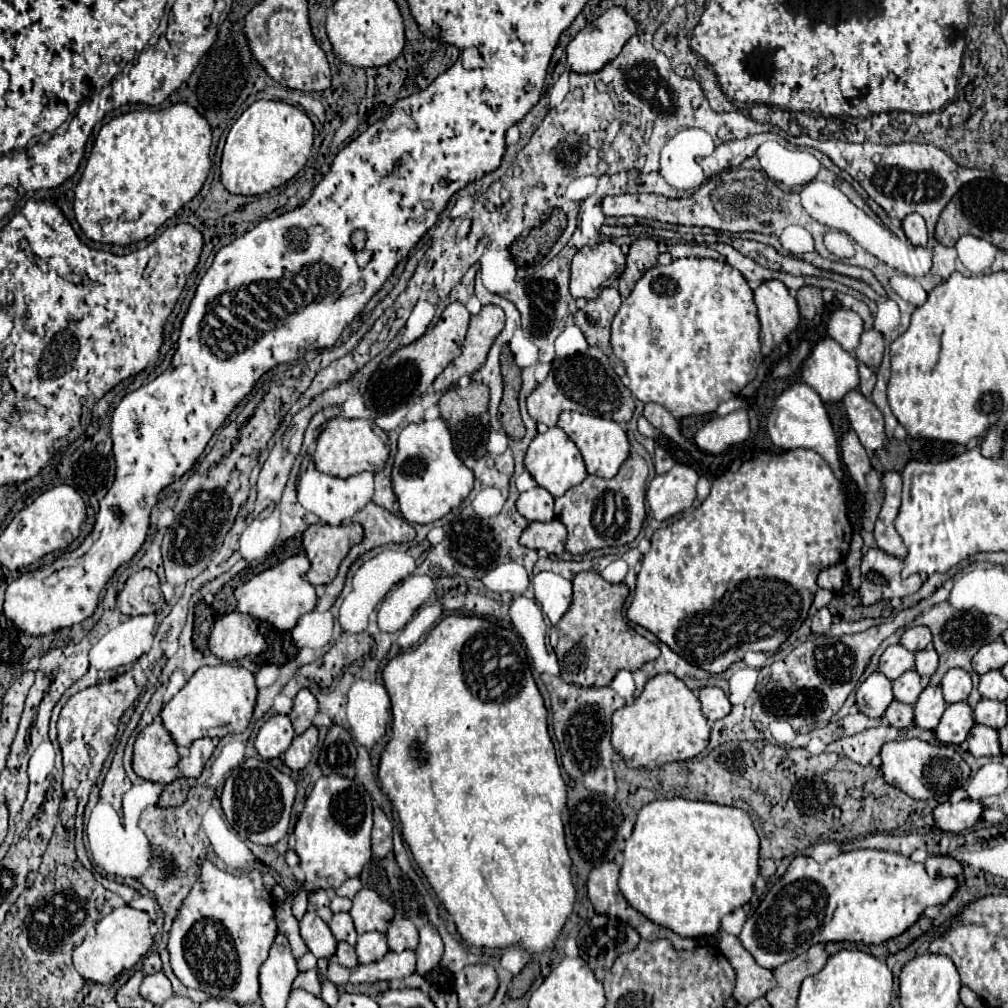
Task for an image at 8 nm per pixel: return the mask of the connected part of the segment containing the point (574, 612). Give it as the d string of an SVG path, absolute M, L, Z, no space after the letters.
M582 571L574 579L574 601L556 625L556 655L566 683L582 687L610 685L616 671L636 671L660 655L658 645L638 635L624 619L622 607L628 597L626 583L608 583L596 571Z

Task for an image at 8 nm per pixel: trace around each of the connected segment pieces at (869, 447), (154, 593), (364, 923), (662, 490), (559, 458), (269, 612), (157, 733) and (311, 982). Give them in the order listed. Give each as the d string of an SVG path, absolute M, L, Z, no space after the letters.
M852 389L844 397L844 407L848 413L848 421L856 431L864 449L868 453L882 449L886 443L886 433L884 433L884 417L880 409L858 389Z
M142 569L128 577L124 589L118 595L118 609L126 615L158 613L164 605L160 591L160 579L154 571Z
M362 889L354 897L350 917L354 919L354 927L358 933L366 933L366 931L386 933L386 929L394 917L394 909L388 901L380 899L380 895L376 891Z
M674 465L668 473L656 475L646 491L652 517L664 521L682 513L696 499L698 473L688 465Z
M552 427L546 433L538 433L532 439L532 443L526 451L524 465L530 471L530 475L536 479L536 483L540 487L548 489L554 497L564 495L568 489L578 485L588 475L580 449L574 445L574 441L560 427Z
M298 553L298 555L282 561L280 565L262 571L260 575L252 577L250 581L246 581L242 587L238 587L234 591L234 595L238 599L238 611L248 613L248 615L252 615L256 619L268 621L268 623L272 623L280 631L294 629L296 621L304 613L316 609L314 585L304 579L308 569L310 569L308 557L304 553Z
M156 717L146 729L140 731L134 743L132 765L136 775L160 785L168 785L180 777L178 759L180 753L172 735L166 731L160 717Z
M312 969L307 972L300 972L294 982L292 989L302 989L310 991L310 993L318 993L320 995L320 981L318 981L317 969Z

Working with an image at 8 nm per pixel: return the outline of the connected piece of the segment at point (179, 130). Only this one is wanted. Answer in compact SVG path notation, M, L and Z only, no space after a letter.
M176 103L166 109L130 111L112 117L102 125L86 161L82 179L76 187L74 213L84 235L98 243L130 245L156 233L158 227L162 227L178 209L190 203L192 197L202 189L212 167L210 145L210 123L188 103Z

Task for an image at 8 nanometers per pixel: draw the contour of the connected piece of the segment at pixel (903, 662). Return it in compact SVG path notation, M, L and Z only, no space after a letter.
M890 645L882 653L878 663L878 671L886 675L890 681L898 679L904 671L910 671L910 669L914 669L914 655L900 645Z

